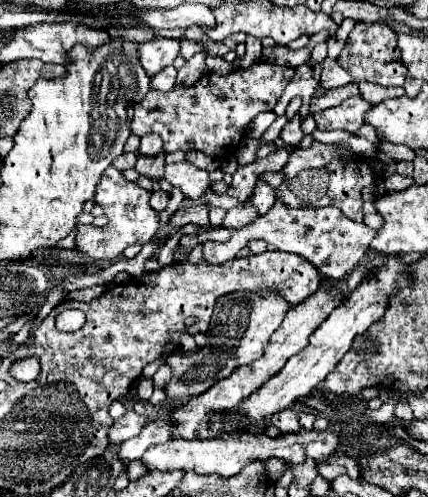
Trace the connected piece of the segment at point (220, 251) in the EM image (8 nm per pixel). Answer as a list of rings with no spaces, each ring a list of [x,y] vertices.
[[[276,199],[276,203],[272,205],[272,209],[266,215],[260,215],[254,223],[232,231],[228,241],[224,241],[224,243],[204,241],[204,259],[206,259],[206,263],[226,263],[230,259],[236,259],[240,249],[246,247],[250,241],[262,239],[268,245],[276,245],[278,251],[302,255],[312,265],[316,265],[324,277],[342,279],[342,277],[350,275],[352,269],[362,259],[362,255],[368,253],[368,247],[374,237],[376,237],[376,229],[368,227],[366,223],[356,223],[356,221],[348,219],[338,207],[292,209],[284,201]]]

